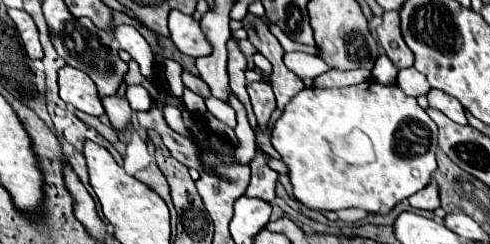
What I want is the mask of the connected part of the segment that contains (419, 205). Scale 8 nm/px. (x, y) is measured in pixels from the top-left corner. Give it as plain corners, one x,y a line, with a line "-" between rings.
428,183
428,187
424,187
424,191
418,191
416,195
412,195
408,199
410,207
414,209
426,209
426,211
434,211
440,207
440,199
438,199
438,189
436,183

